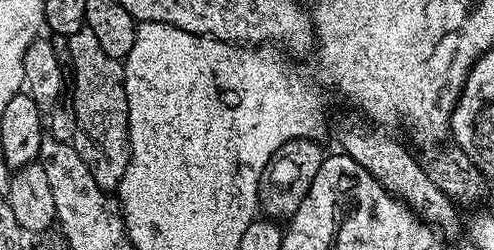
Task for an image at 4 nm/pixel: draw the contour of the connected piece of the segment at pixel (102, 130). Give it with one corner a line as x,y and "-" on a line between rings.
83,27
69,37
71,51
72,74
74,73
74,101
72,107
76,111
76,135
73,139
74,150
88,163
88,171
92,171
92,179
101,189
117,190
124,179
124,171
128,171
130,162
130,128
128,127
128,95
124,87
126,70
123,62
112,55
104,55
96,35

